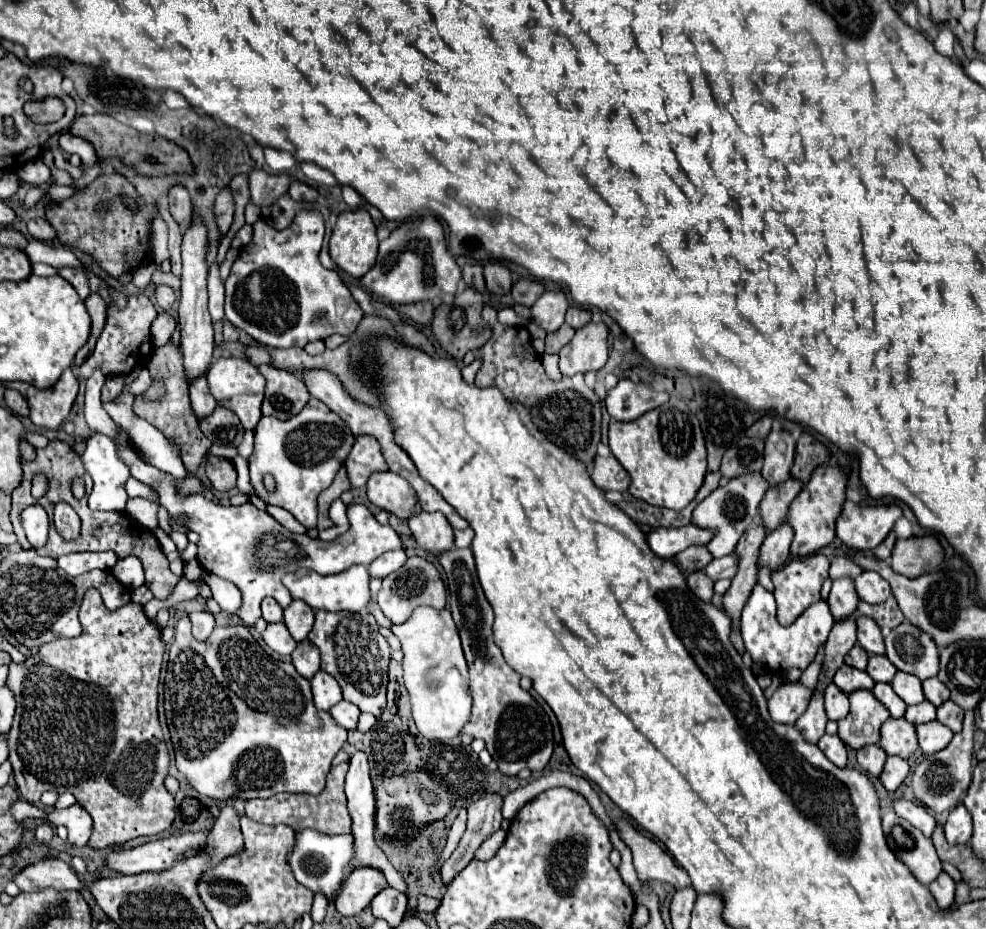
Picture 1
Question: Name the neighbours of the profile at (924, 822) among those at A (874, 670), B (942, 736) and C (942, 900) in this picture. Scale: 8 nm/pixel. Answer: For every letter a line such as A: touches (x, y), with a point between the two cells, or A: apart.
A: apart
B: apart
C: apart

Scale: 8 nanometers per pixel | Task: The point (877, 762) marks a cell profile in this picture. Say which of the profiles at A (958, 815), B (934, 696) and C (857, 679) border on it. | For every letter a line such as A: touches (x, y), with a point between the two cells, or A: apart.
A: apart
B: apart
C: apart

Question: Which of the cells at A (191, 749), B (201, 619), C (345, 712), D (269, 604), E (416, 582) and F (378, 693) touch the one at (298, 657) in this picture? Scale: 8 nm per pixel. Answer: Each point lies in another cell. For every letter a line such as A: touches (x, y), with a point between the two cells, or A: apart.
A: touches (298, 672)
B: apart
C: apart
D: apart
E: apart
F: touches (318, 651)

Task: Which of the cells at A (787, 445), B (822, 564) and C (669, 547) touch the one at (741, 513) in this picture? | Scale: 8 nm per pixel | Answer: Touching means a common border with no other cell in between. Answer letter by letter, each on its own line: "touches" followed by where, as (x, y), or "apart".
A: touches (764, 478)
B: apart
C: touches (705, 528)

